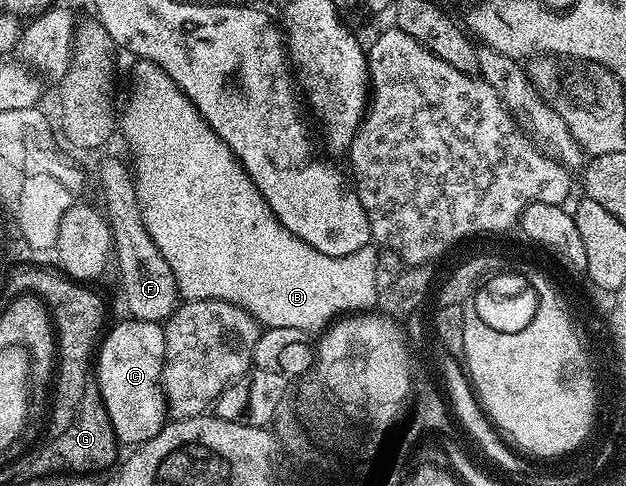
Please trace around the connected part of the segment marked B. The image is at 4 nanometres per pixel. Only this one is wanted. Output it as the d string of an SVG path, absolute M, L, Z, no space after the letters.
M141 60L138 65L133 72L133 89L125 113L119 116L119 128L125 131L133 155L143 226L147 226L147 234L159 246L163 258L167 258L180 295L185 300L226 300L247 309L265 328L298 328L310 334L316 333L316 328L324 329L342 314L372 309L379 293L378 249L370 246L355 250L350 256L328 256L291 234L277 220L271 206L267 206L263 194L259 194L233 151L211 130L187 94L175 86L159 65L150 60Z

